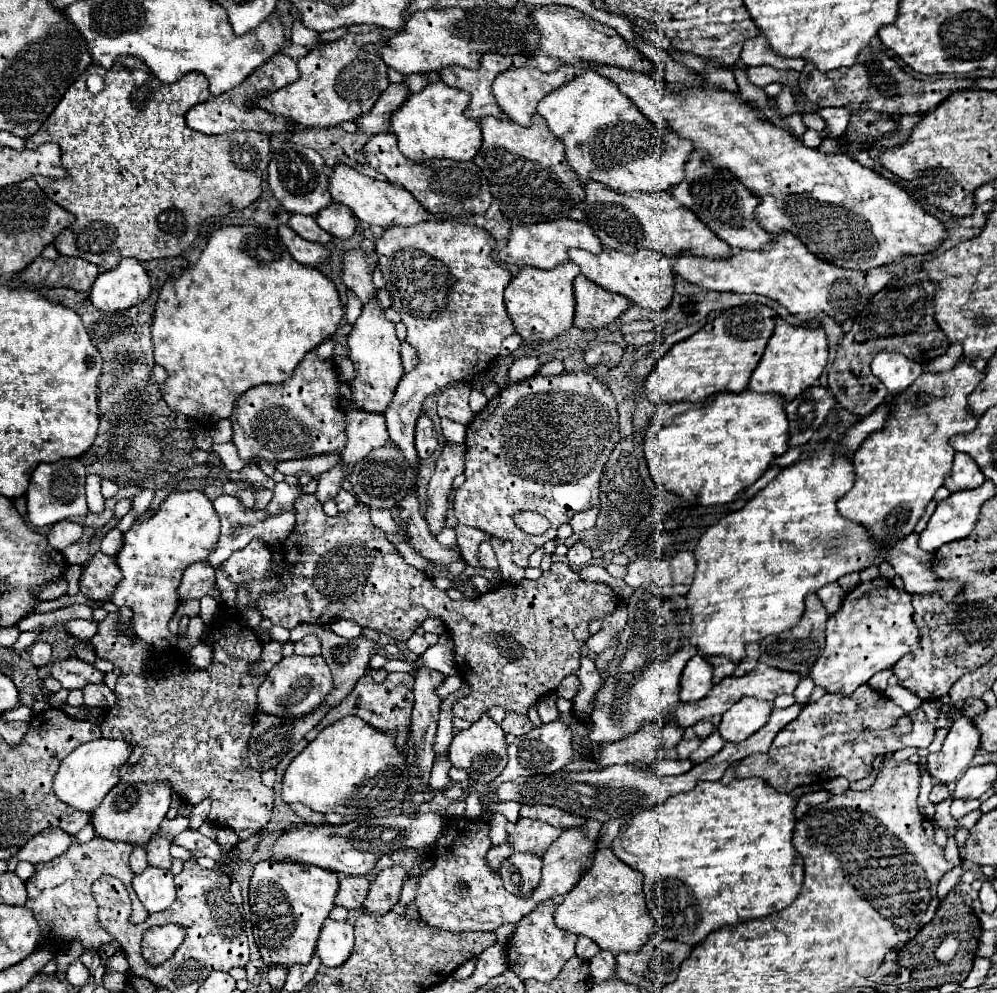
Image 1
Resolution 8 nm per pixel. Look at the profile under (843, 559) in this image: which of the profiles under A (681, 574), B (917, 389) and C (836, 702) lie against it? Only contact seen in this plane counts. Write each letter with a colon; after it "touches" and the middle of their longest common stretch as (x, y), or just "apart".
A: touches (695, 569)
B: touches (859, 522)
C: apart

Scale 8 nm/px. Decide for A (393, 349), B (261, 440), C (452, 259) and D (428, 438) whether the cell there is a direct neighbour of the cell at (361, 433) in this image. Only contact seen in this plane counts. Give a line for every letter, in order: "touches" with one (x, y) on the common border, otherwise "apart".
A: touches (366, 411)
B: touches (346, 432)
C: touches (386, 427)
D: apart

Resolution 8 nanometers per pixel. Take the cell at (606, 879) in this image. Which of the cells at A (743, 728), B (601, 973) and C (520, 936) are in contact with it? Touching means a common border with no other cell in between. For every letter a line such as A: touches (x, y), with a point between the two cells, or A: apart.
A: apart
B: touches (609, 951)
C: touches (559, 927)

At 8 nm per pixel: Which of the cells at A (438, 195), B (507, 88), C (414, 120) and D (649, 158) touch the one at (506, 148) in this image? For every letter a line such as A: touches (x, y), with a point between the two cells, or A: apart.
A: touches (485, 178)
B: touches (521, 124)
C: touches (481, 141)
D: touches (562, 145)

